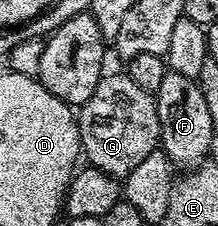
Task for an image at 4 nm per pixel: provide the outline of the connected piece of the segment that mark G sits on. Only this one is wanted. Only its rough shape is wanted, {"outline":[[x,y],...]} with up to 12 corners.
{"outline":[[101,76],[79,109],[83,159],[128,176],[160,144],[156,97]]}

